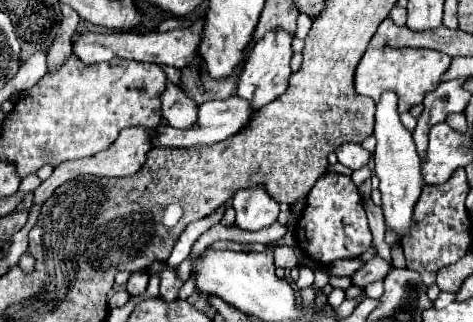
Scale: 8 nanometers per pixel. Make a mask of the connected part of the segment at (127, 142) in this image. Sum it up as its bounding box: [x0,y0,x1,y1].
[33,127,149,205]

